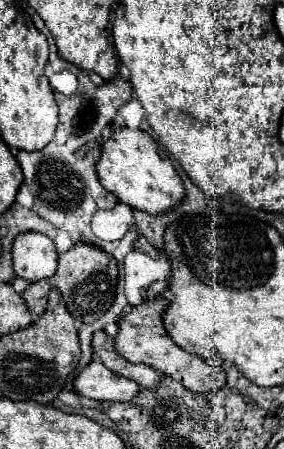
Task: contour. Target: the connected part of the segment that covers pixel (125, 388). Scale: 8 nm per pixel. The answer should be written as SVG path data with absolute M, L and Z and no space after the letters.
M95 360L89 362L79 372L79 376L73 382L73 388L77 394L85 398L117 400L117 402L131 400L139 390L139 386L133 380L111 372L109 368L105 368L101 362Z

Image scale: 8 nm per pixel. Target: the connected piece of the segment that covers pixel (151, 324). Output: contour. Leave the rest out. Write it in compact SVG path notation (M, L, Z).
M153 298L153 300L143 300L139 306L131 306L127 312L123 312L119 320L119 332L113 338L117 354L123 356L125 360L147 364L157 372L175 378L185 388L195 392L215 392L223 388L225 386L223 368L213 366L195 354L189 354L169 338L169 334L163 328L163 312L167 306L169 306L169 300Z

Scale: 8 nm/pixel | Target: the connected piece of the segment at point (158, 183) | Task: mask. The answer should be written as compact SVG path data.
M111 128L109 136L101 144L101 156L97 160L99 182L131 208L159 214L177 206L185 194L183 182L177 176L171 158L165 150L141 128Z

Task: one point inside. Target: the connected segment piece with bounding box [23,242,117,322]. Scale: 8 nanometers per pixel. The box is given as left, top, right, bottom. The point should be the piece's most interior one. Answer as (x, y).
(86, 275)

